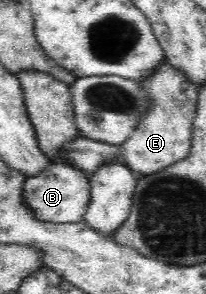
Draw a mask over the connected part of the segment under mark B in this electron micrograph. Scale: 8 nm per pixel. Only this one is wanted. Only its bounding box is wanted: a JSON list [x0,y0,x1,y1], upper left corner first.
[23,162,90,222]

